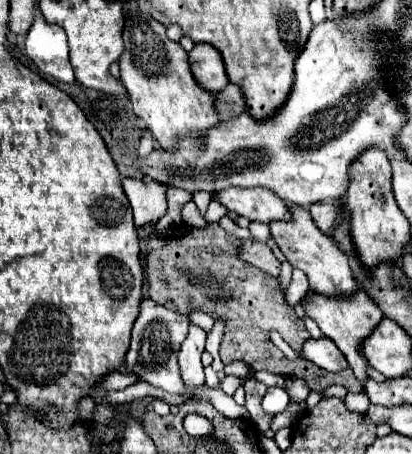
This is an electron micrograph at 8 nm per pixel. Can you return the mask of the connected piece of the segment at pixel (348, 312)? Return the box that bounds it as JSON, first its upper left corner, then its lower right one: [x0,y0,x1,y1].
[303,283,383,379]

